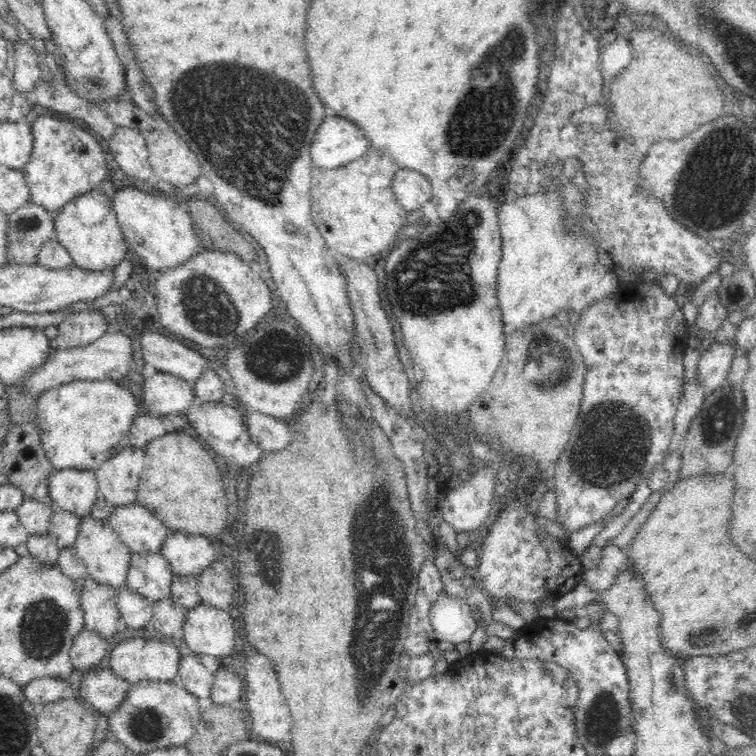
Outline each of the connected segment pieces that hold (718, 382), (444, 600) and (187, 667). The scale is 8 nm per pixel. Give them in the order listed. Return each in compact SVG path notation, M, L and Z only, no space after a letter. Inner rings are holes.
M735 339L730 343L712 342L710 348L701 352L697 364L697 383L706 395L722 388L727 382L726 376L732 366L732 359L736 356Z
M442 593L429 610L429 619L438 641L466 642L477 629L466 599Z
M189 654L180 659L177 683L197 699L211 696L214 674L200 662L200 656Z

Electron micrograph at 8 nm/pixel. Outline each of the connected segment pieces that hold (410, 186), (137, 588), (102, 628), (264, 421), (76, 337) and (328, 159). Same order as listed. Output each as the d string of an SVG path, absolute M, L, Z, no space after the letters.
M398 169L391 189L397 201L408 212L422 209L427 202L434 202L431 182L423 173L412 169Z
M131 553L126 578L130 590L157 601L170 596L173 576L168 559L162 553Z
M89 575L82 580L82 584L80 604L84 611L85 628L98 633L98 635L108 641L110 648L112 648L116 644L113 636L118 632L116 631L118 630L116 622L118 622L118 617L120 617L118 607L115 606L117 591L108 585L99 584Z
M254 411L245 420L252 441L265 453L284 450L293 438L291 424Z
M83 310L66 315L57 324L58 348L64 350L87 345L102 338L108 331L108 322L102 311Z
M326 116L309 146L316 168L338 168L360 158L371 144L355 123L336 116Z

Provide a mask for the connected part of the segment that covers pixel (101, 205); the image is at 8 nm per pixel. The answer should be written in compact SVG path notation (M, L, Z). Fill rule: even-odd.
M102 187L72 199L55 216L55 239L69 252L73 264L86 270L110 270L126 259L129 249L109 193Z

